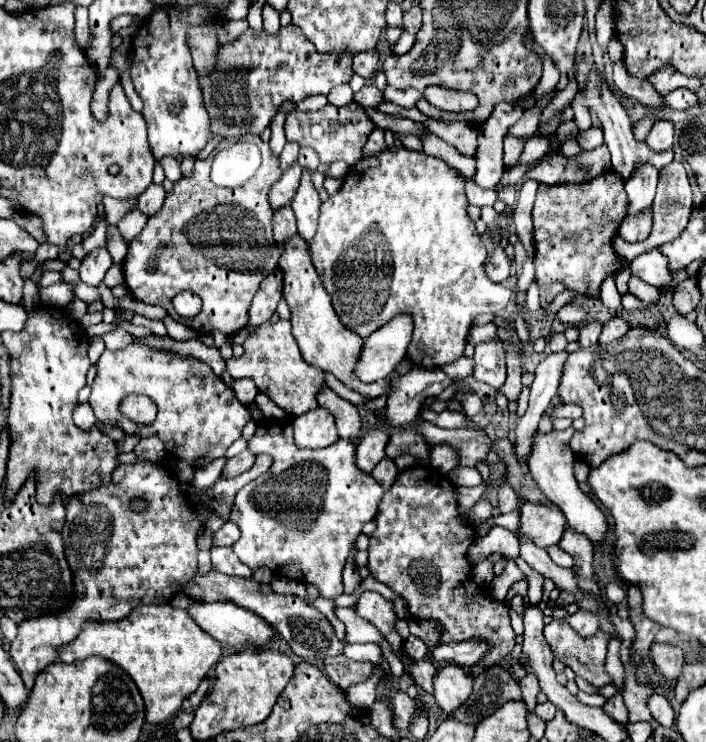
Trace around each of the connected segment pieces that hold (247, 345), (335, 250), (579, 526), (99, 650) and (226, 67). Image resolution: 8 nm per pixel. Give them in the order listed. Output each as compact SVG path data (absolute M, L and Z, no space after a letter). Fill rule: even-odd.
M268 321L261 325L254 335L250 335L244 341L244 355L226 361L226 371L234 379L242 379L242 377L254 379L258 391L268 395L278 407L282 407L292 417L298 417L308 409L314 409L318 405L316 395L320 393L320 389L326 387L324 371L308 365L302 359L296 339L292 337L290 321L278 321L278 323Z
M404 147L384 149L374 157L362 157L348 175L340 191L320 207L318 233L310 245L312 263L322 277L332 305L350 331L368 337L398 313L412 313L416 331L408 357L414 365L438 369L464 355L472 319L478 313L498 315L510 301L512 291L486 277L484 263L488 249L468 217L464 177L442 159Z
M568 427L564 431L552 431L548 435L536 433L534 437L534 447L532 447L532 457L528 459L530 465L530 475L536 481L536 485L540 487L540 491L556 505L560 505L560 509L564 511L566 519L568 519L568 527L574 533L580 533L584 537L590 539L592 545L602 545L606 541L606 533L608 533L608 521L606 515L600 511L600 507L584 493L580 491L576 477L574 477L574 453L568 445L570 437L572 437L574 429Z
M138 605L124 621L112 625L96 625L96 623L84 625L80 635L72 643L64 645L64 649L60 649L62 663L74 663L78 659L86 659L92 655L100 655L110 661L116 661L116 665L124 667L124 671L132 675L146 703L146 721L156 725L174 717L182 701L198 689L198 685L208 675L208 671L220 661L222 645L214 641L206 631L202 631L196 625L196 621L192 621L186 609L176 609L172 605Z
M292 23L280 27L274 35L248 29L234 43L218 47L216 67L210 75L198 75L212 135L228 139L264 131L284 101L302 101L318 93L328 95L332 87L350 83L354 75L352 57L350 51L318 53L314 43Z

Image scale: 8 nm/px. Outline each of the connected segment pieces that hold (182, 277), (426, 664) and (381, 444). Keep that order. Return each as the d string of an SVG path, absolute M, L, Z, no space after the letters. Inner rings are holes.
M252 135L254 143L262 151L262 165L258 173L248 179L242 187L228 189L228 187L216 187L210 179L210 165L212 165L212 155L206 159L198 159L194 163L194 169L188 177L182 177L180 181L174 183L172 191L166 193L164 205L158 213L148 217L146 227L130 241L128 253L122 261L122 271L124 271L124 281L130 289L130 293L146 303L146 305L160 305L172 315L174 321L184 323L200 333L212 333L220 331L224 335L236 335L240 329L248 325L248 309L252 303L254 293L260 287L260 281L278 265L280 249L272 237L272 207L268 203L268 191L270 187L280 179L282 169L278 159L272 157L270 145L264 143L258 135ZM238 241L256 241L256 249L246 249L244 243L240 245ZM184 289L192 289L192 293L200 295L204 307L202 311L192 317L184 319L172 309L172 297Z
M422 659L422 661L412 661L408 665L408 671L412 673L414 681L418 687L422 687L426 693L434 693L434 677L436 677L436 667L432 661Z
M372 429L364 433L364 437L356 447L356 463L362 471L370 473L386 457L384 449L388 445L388 439L390 439L388 431L382 429Z

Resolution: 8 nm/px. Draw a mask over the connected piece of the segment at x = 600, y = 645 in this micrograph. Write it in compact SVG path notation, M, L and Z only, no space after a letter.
M560 619L560 621L548 623L544 629L544 635L554 651L554 657L558 657L564 665L572 667L572 671L576 675L584 677L588 683L592 683L596 687L604 687L604 685L612 683L612 677L606 671L606 655L608 655L608 643L610 643L606 631L598 631L592 637L580 637L566 621Z

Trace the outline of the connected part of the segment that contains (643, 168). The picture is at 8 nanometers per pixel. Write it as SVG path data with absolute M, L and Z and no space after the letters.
M636 163L630 179L626 179L628 213L640 213L640 209L652 207L656 183L658 183L658 169L650 163Z

